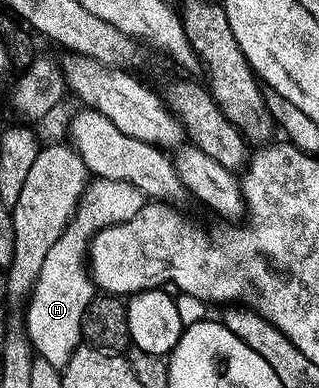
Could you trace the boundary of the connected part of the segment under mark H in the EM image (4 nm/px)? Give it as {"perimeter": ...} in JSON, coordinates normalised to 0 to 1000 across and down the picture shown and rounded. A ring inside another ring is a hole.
{"perimeter":[[[292,459],[263,485],[263,503],[251,510],[251,528],[226,554],[223,570],[213,572],[213,588],[194,601],[194,611],[182,611],[182,621],[169,621],[169,631],[157,631],[157,652],[144,652],[144,673],[132,673],[132,704],[97,760],[88,763],[82,784],[88,804],[78,807],[75,825],[69,825],[69,840],[88,858],[88,881],[97,884],[103,907],[122,923],[157,930],[157,941],[197,951],[257,884],[251,858],[257,807],[270,807],[270,786],[282,786],[295,765],[295,732],[279,680],[270,675],[288,613],[335,585],[404,575],[451,536],[455,521],[458,505],[395,466]]]}

